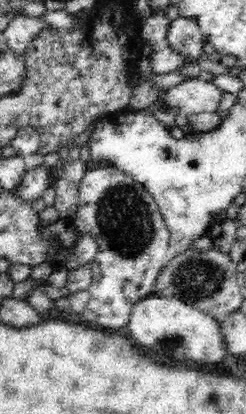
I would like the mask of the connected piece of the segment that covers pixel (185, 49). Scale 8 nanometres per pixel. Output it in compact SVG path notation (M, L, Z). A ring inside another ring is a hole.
M179 16L172 20L168 26L166 39L172 50L196 61L200 56L206 55L204 45L206 37L200 33L196 19Z

